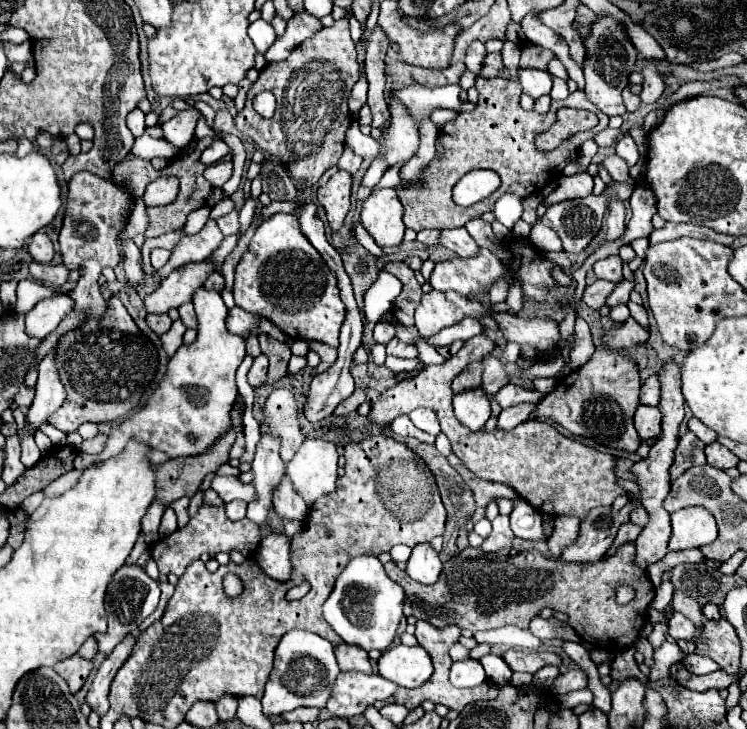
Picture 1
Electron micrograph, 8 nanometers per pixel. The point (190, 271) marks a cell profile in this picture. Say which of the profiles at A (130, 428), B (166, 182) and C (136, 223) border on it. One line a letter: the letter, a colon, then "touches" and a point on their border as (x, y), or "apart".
A: touches (194, 291)
B: apart
C: apart

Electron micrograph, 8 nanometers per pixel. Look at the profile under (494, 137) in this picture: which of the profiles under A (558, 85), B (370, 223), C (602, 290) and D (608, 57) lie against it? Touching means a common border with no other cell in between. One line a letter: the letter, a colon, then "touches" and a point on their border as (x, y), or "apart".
A: touches (562, 99)
B: touches (402, 206)
C: apart
D: touches (595, 104)

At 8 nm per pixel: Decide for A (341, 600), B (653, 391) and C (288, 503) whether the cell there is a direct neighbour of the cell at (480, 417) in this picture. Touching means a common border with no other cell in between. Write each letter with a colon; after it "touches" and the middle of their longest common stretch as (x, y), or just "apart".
A: apart
B: apart
C: apart

